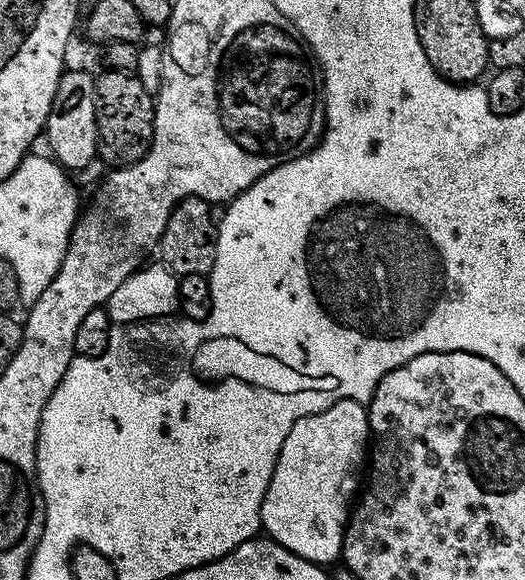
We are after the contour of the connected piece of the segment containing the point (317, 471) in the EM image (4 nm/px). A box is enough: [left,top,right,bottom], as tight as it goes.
[261,398,370,564]

